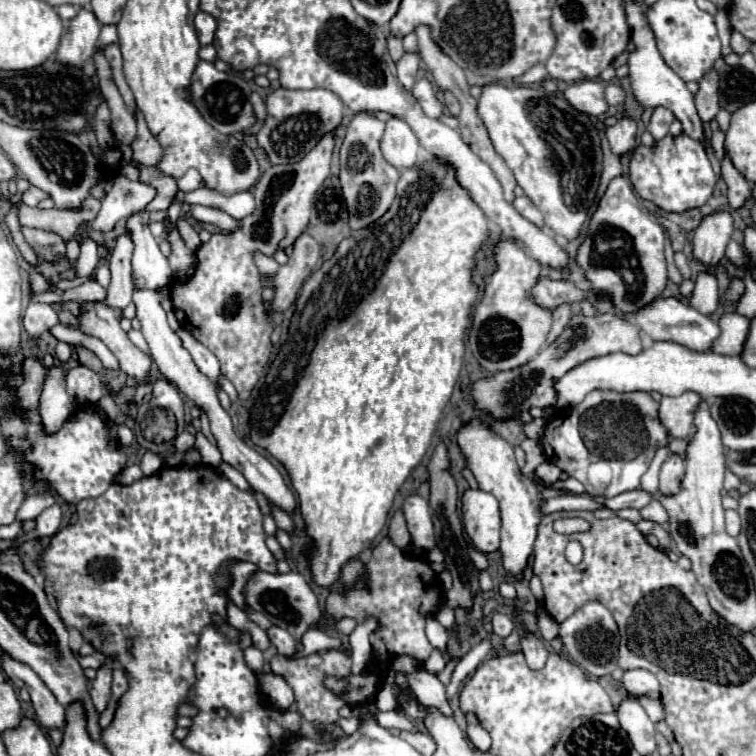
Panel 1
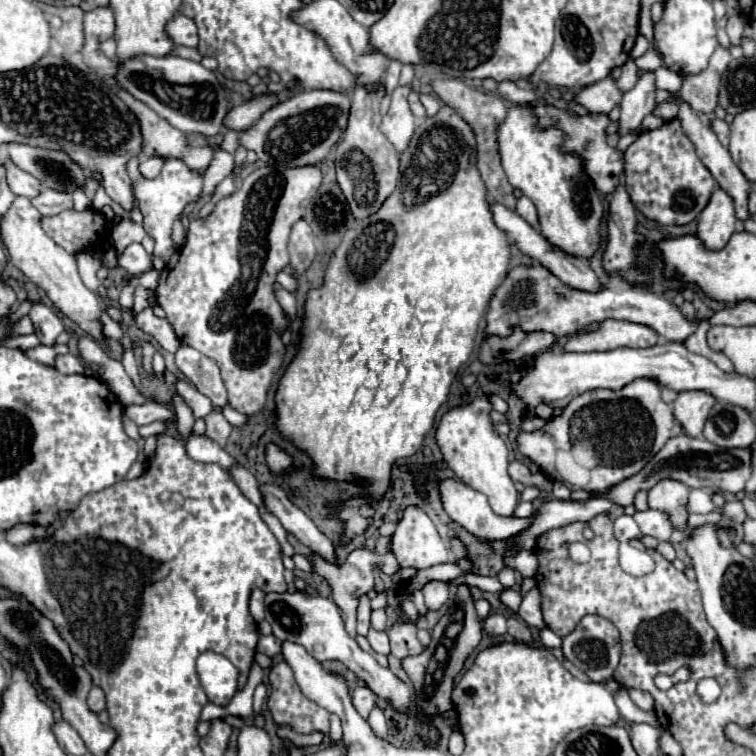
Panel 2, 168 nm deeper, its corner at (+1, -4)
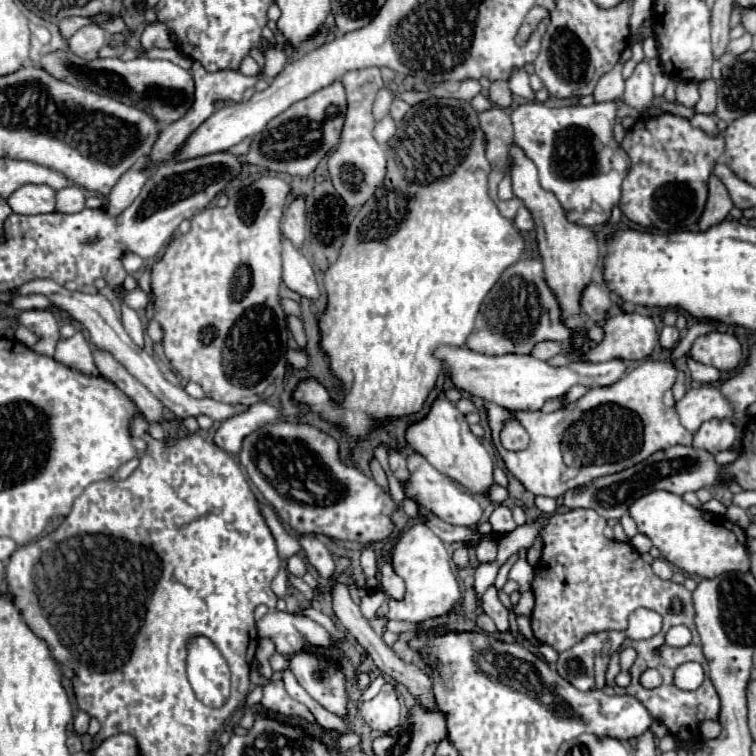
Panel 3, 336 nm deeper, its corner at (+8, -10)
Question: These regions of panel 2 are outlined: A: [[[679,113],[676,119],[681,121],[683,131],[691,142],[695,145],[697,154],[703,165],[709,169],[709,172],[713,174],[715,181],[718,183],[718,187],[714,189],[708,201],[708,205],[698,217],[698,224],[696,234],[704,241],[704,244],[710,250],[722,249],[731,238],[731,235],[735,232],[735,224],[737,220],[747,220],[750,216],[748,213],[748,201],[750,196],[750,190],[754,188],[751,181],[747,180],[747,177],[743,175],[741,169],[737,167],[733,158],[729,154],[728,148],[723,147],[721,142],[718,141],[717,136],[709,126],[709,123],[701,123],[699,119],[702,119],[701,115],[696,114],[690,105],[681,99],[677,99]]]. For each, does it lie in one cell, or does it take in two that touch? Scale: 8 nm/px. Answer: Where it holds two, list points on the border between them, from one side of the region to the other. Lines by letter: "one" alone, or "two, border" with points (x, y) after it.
A: two, border (718, 186), (732, 199), (735, 215), (738, 218)

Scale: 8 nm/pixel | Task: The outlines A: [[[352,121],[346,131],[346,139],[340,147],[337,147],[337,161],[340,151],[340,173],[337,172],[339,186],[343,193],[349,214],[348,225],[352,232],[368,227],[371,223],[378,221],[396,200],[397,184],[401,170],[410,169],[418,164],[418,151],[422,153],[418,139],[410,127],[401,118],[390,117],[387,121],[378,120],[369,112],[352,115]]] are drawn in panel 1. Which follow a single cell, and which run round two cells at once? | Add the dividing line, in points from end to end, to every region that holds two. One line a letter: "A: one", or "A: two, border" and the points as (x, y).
A: two, border (385, 121), (378, 146), (381, 154), (399, 171)

